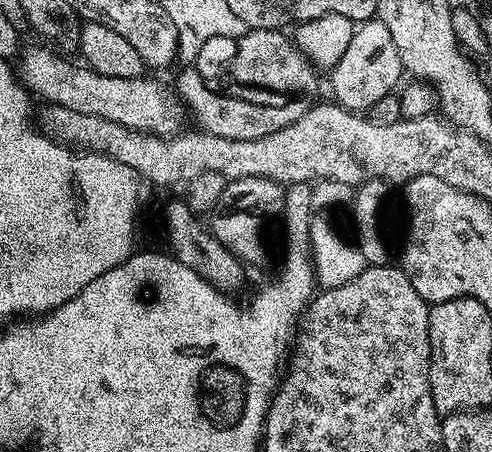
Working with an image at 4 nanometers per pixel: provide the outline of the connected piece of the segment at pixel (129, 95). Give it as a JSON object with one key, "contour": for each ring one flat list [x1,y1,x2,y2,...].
{"contour":[[32,49,25,55,20,69,18,65,18,73,23,84,37,98,40,96,48,101,44,103,49,106,61,105,63,109,110,119,114,123,122,123,122,127,155,133,158,137,170,137,181,132,180,120,186,117,186,109,169,86,168,90,166,86,159,85,151,75,118,79,83,68,71,65,64,57,55,57,48,49]]}

